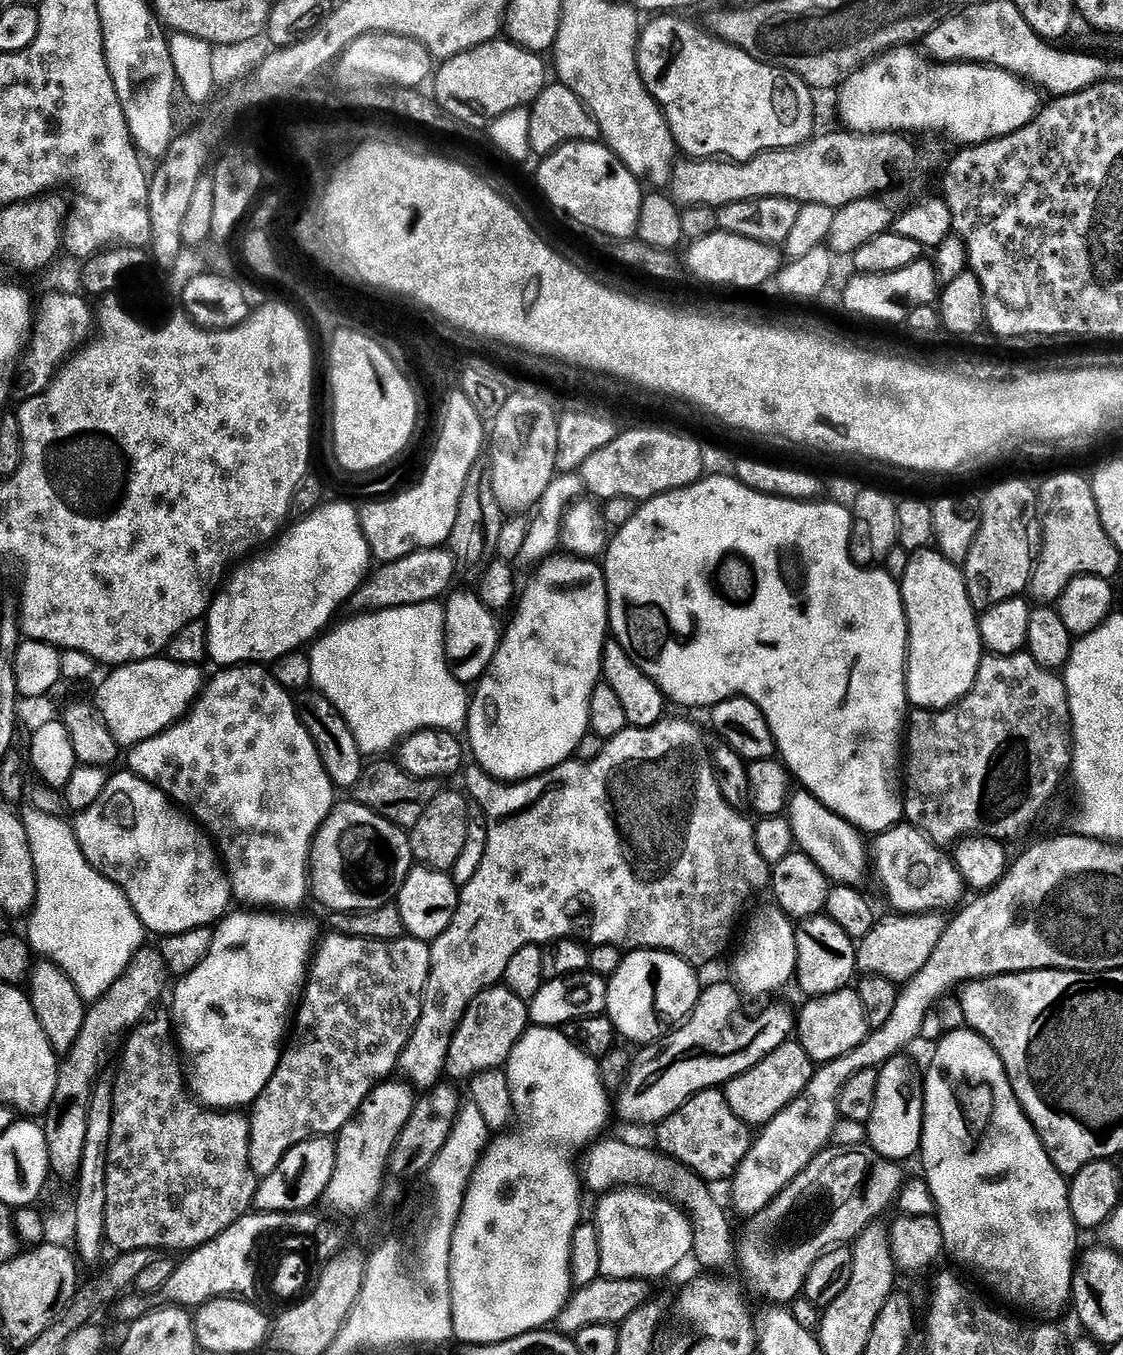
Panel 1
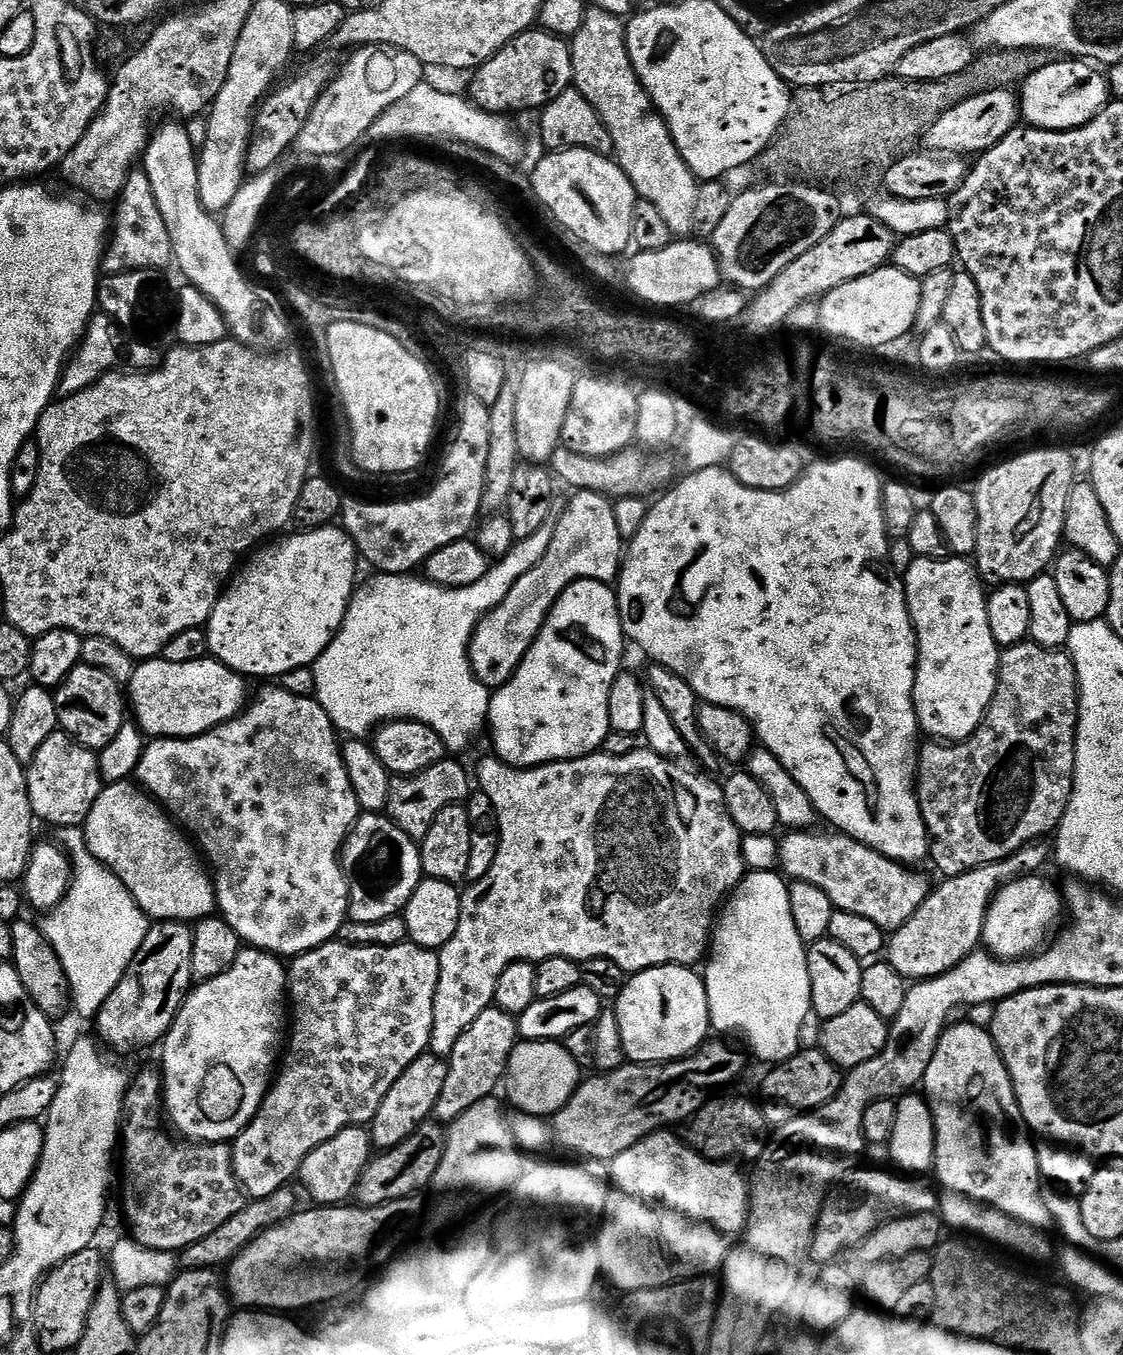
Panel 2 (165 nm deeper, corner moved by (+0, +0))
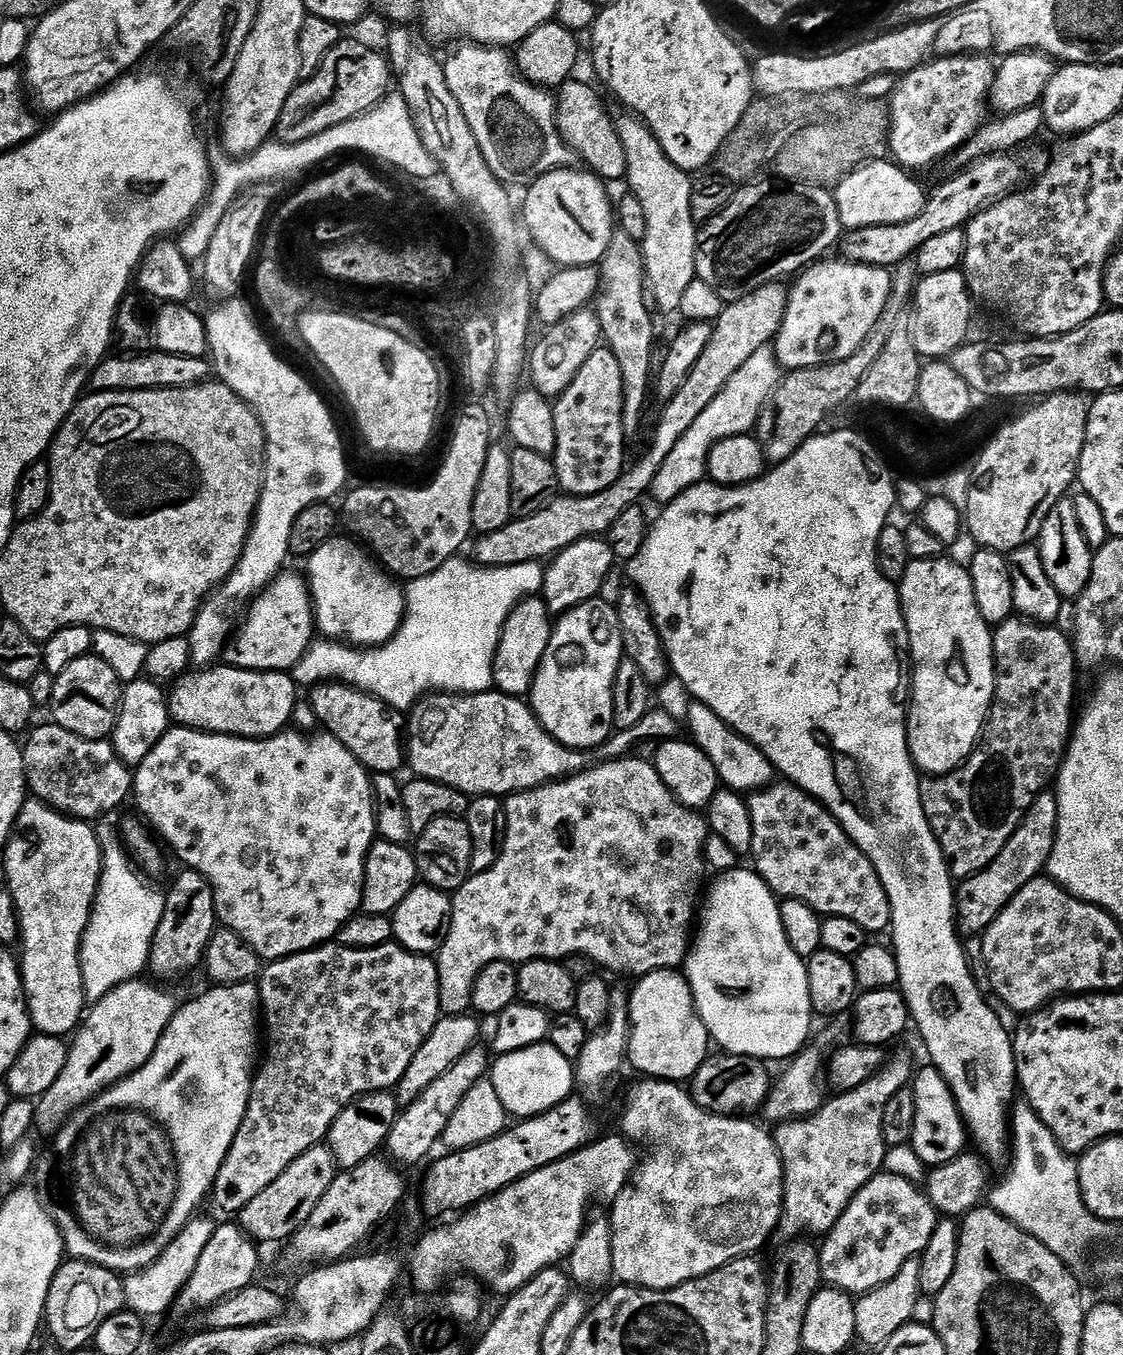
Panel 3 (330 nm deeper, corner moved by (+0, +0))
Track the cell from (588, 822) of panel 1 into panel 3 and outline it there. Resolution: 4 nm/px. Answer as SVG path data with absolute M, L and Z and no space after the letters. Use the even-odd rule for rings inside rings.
M609 760L597 768L587 768L566 780L553 780L528 792L514 792L504 800L506 814L506 838L498 862L485 872L469 875L468 880L452 896L452 925L448 936L435 957L440 979L440 1011L444 1016L462 1016L472 1007L472 987L478 974L490 962L508 960L517 966L528 960L560 960L570 956L589 956L597 965L613 968L616 972L633 972L639 978L645 972L657 972L663 968L679 969L687 960L690 941L694 936L694 921L698 916L698 901L702 896L700 883L706 873L704 848L708 844L708 821L699 811L682 806L678 798L662 782L655 763L644 760Z

